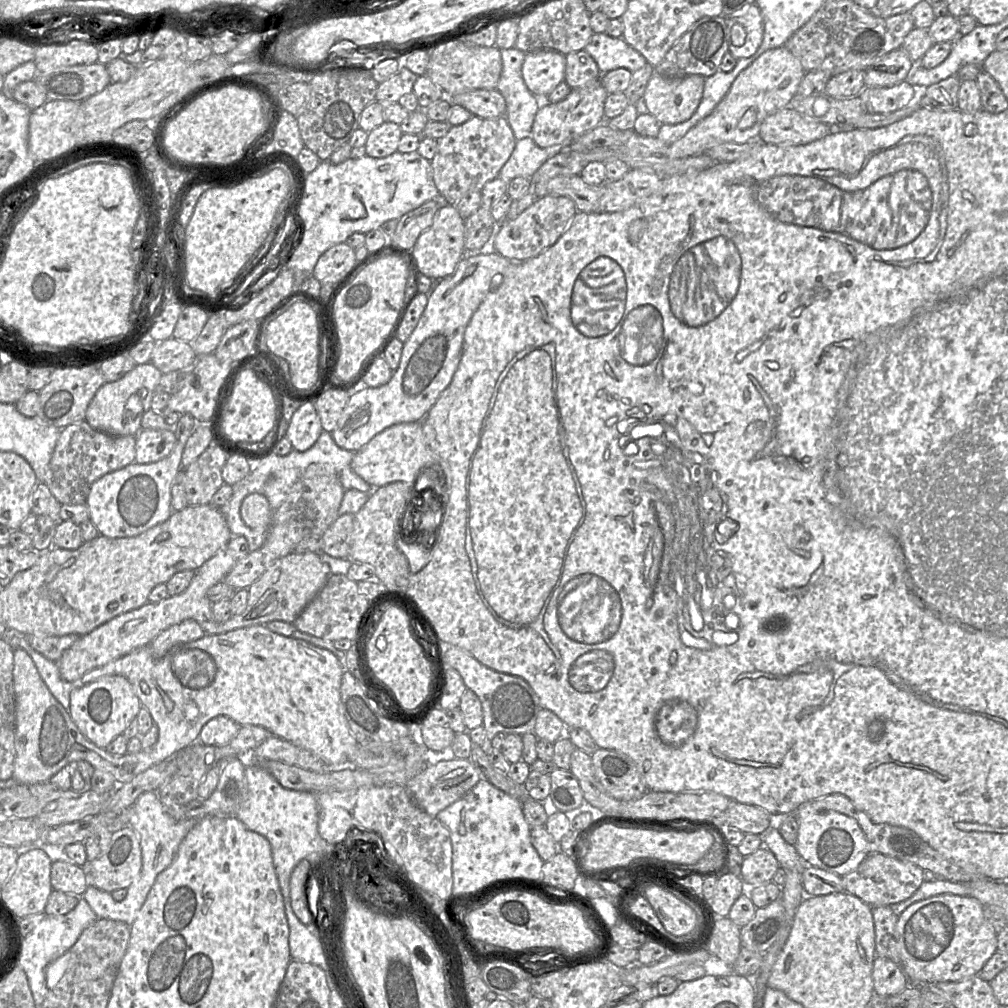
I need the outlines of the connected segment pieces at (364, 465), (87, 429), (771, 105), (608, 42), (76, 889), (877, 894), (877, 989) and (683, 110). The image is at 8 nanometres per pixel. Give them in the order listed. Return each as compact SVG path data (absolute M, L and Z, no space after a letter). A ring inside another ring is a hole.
M422 421L396 424L377 434L364 447L354 453L351 468L372 489L393 482L413 484L414 489L417 484L426 480L429 474L433 475L430 478L435 480L435 485L443 486L446 480L446 475L436 460L436 454L426 443L422 431Z
M85 420L71 424L60 431L59 438L44 483L53 496L61 503L68 505L85 504L92 484L107 473L119 470L133 462L136 456L136 436L111 436L92 428Z
M785 46L765 51L740 72L727 94L707 117L668 146L665 156L681 159L706 153L721 143L758 141L763 121L788 106L805 73L800 61Z
M593 33L584 50L594 59L601 74L618 68L635 72L647 64L646 59L622 37Z
M66 859L56 860L51 866L51 885L53 890L81 897L88 888L85 868Z
M869 853L859 866L842 877L844 891L861 899L871 907L890 906L911 897L927 873L911 862L903 862L881 853Z
M875 956L872 977L874 992L881 996L899 994L908 986L902 968L886 957Z
M654 72L643 95L648 113L662 124L688 120L701 101L704 80L697 74L668 78Z

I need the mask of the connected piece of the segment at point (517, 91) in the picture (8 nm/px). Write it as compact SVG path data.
M515 48L500 49L502 72L496 87L506 102L505 118L517 140L531 137L538 110L543 105L525 85L522 65L526 53Z

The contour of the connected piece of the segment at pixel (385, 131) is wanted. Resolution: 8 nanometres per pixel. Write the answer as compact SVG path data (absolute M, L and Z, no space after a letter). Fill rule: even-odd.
M383 122L378 127L368 132L364 145L366 155L373 158L383 158L395 151L402 136L399 124Z

